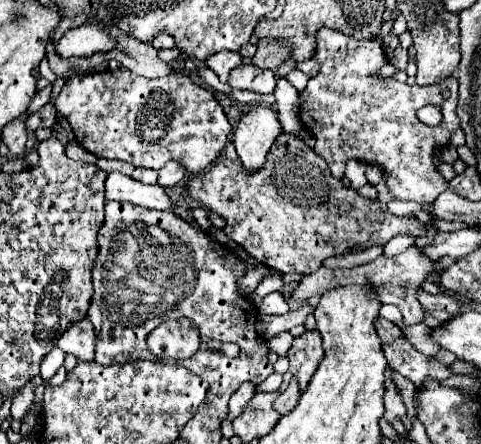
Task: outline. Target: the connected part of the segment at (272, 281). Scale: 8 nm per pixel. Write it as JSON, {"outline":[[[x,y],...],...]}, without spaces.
{"outline":[[[277,275],[277,277],[265,277],[265,279],[259,283],[259,287],[253,291],[253,295],[251,295],[253,303],[259,305],[261,299],[263,299],[267,293],[271,293],[271,291],[279,291],[281,285],[283,285],[283,281],[279,279],[279,275]]]}

